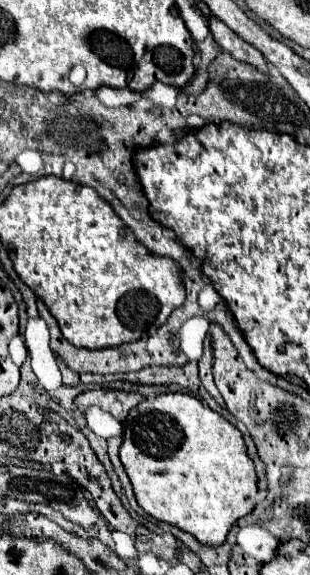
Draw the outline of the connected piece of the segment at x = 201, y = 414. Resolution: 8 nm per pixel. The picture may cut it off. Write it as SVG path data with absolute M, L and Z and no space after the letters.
M181 392L179 394L159 394L155 398L145 398L143 402L139 402L139 406L135 406L135 410L131 410L131 414L127 414L127 418L123 420L123 444L119 448L119 458L121 458L123 468L125 468L131 484L133 484L133 492L135 492L135 498L137 498L139 506L149 516L153 516L155 520L163 520L167 524L173 524L173 526L193 534L201 544L217 546L219 542L225 542L223 538L227 536L227 532L233 526L233 522L243 518L243 516L247 516L255 508L255 504L257 504L257 476L255 476L253 462L247 456L247 446L243 442L241 432L231 422L227 422L221 414L217 414L209 406L203 406L203 402L197 400L195 396L181 394Z

